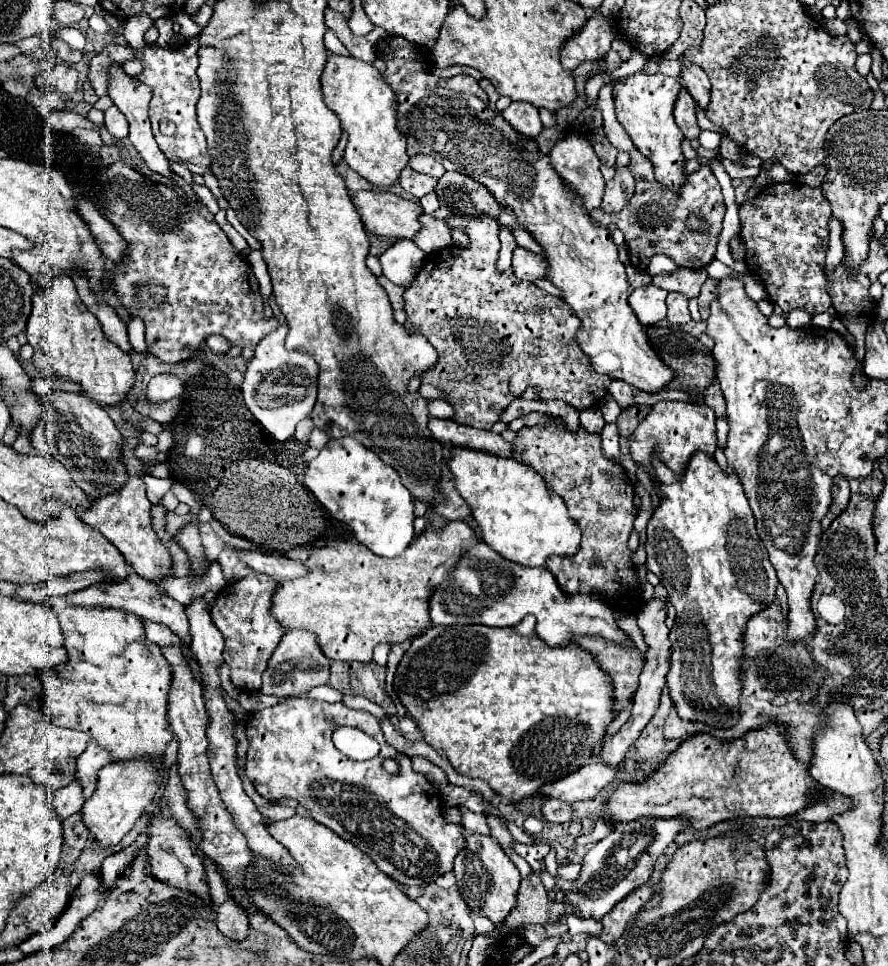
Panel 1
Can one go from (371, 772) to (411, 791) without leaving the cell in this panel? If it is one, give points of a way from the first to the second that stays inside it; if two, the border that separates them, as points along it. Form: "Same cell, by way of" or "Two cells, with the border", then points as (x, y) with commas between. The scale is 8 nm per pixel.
Same cell, by way of (371, 781)

